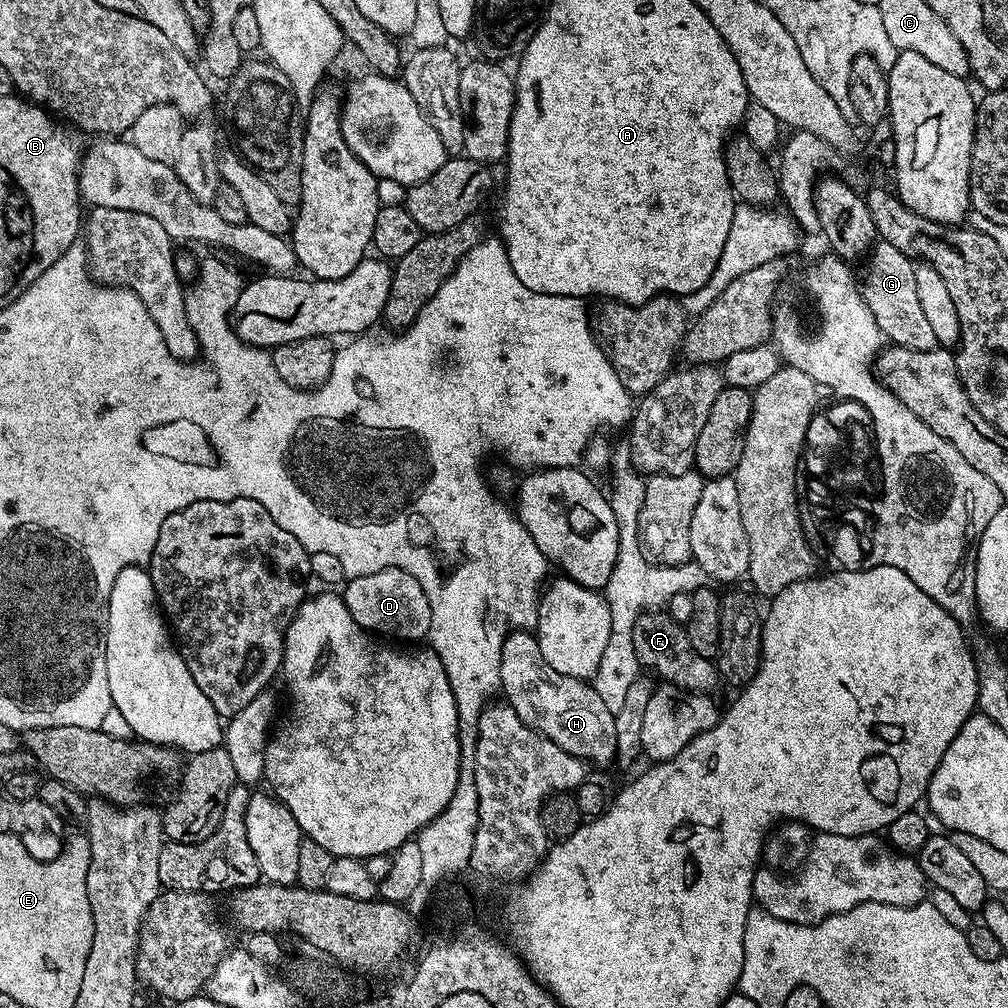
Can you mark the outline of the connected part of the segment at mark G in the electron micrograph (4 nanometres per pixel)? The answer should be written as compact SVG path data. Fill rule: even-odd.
M883 242L871 249L871 256L872 261L864 272L864 280L862 276L862 291L866 306L870 306L870 314L874 314L874 322L878 322L882 334L898 348L930 350L937 347L934 330L918 302L913 257L902 254L902 250Z

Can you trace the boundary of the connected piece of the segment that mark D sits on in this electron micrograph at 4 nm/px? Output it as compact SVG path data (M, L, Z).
M387 568L374 574L351 577L343 585L342 595L358 628L377 637L393 636L404 642L420 642L430 630L432 615L426 590L406 570Z

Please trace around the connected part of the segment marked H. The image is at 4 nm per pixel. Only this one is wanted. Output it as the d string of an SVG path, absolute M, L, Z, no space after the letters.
M531 631L511 632L506 638L502 646L500 687L503 699L516 711L518 718L522 718L526 726L550 738L552 746L562 746L566 754L589 765L611 765L615 761L614 713L606 710L606 702L598 698L589 681L550 670Z

